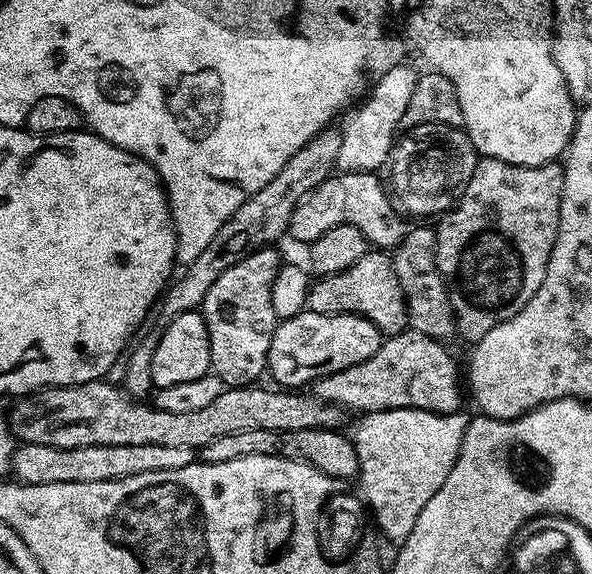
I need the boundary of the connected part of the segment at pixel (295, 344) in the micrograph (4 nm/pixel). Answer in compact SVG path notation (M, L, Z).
M303 311L295 317L281 318L274 326L274 334L270 340L268 351L269 376L274 376L279 386L282 387L306 387L336 371L344 371L356 363L364 363L364 359L372 359L376 351L380 351L384 335L368 319L364 319L355 313L311 313Z

